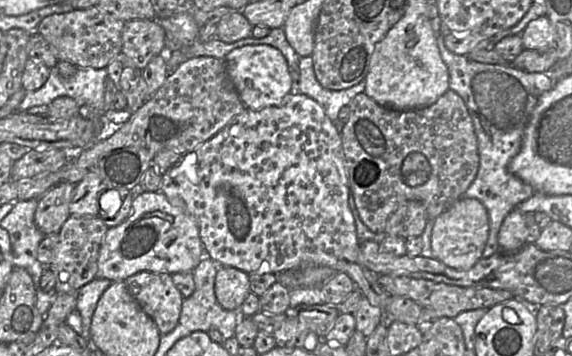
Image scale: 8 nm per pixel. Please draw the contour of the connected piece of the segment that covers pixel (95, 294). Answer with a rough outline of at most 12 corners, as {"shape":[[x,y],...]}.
{"shape":[[95,278],[77,293],[82,336],[90,340],[92,317],[112,281]]}

